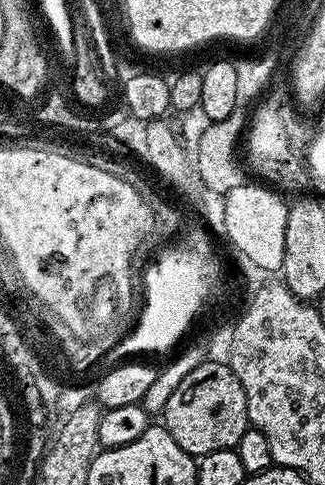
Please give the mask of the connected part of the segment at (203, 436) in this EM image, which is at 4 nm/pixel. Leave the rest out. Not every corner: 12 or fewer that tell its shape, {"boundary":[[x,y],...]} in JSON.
{"boundary":[[205,360],[160,422],[191,456],[233,450],[250,426],[244,388]]}

